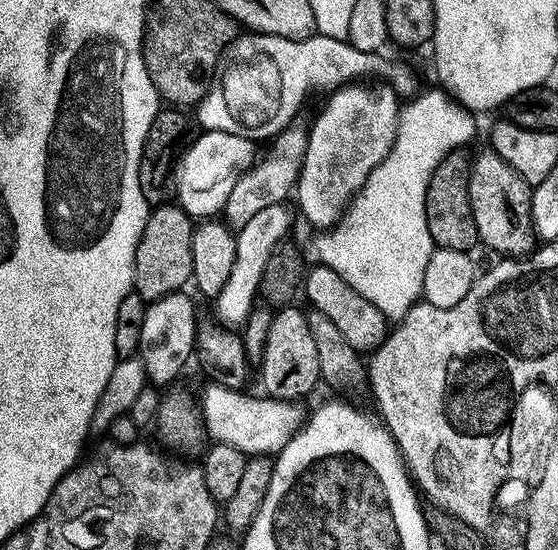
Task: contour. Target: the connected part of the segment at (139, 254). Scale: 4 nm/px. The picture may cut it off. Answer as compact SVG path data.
M163 204L155 206L150 211L150 215L146 217L144 224L144 232L138 241L136 248L136 256L134 257L134 289L133 293L138 294L147 304L163 298L169 294L179 293L183 289L182 286L193 279L193 256L192 242L195 230L195 223L190 215L182 211L181 206L177 204Z

